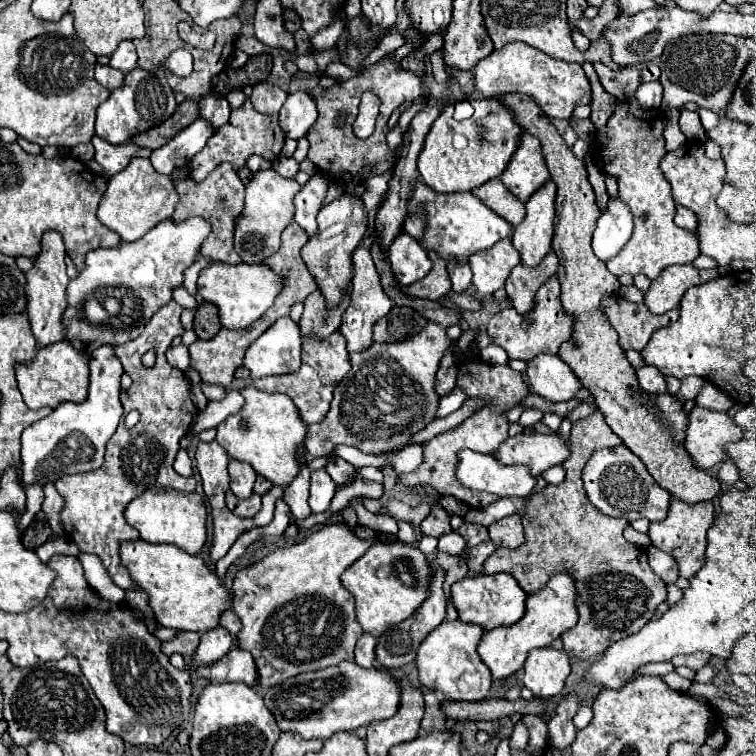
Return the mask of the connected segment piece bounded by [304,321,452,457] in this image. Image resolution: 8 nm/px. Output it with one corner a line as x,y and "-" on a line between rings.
428,321
418,335
404,343
372,343
364,351
350,353
352,369
336,387
328,415
324,421
308,425
304,447
310,457
326,457
332,449
328,445
352,445
374,455
406,445
412,433
434,419
438,407
434,375
450,345
452,339
446,335
446,327

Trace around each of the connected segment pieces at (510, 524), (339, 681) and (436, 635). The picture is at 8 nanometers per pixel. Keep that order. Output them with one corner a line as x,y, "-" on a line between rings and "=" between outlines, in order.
518,513
504,517
502,521
496,521
488,527
488,535
496,547
508,547
516,549
524,543
524,533
522,533
522,519
=
344,661
336,667
290,677
266,689
262,699
270,707
280,731
294,731
302,739
328,739
338,731
354,731
372,721
392,717
400,703
400,691
388,671
364,669
354,661
=
460,619
456,621
442,621
418,647
416,665
420,671
420,683
440,693
448,701
482,701
486,699
492,677
488,667
482,663
482,659
476,653
476,645
482,637
484,629
478,625
464,623

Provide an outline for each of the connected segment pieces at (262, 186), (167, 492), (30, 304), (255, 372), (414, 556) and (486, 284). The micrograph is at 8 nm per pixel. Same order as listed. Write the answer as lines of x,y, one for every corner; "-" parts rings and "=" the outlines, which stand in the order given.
274,169
258,171
252,175
250,183
246,185
244,211
236,221
234,233
234,251
240,253
246,263
260,263
260,259
266,259
280,249
280,235
294,217
292,199
300,189
302,187
294,179
286,179
=
152,487
128,503
124,517
128,525
136,527
140,537
148,543
170,543
190,555
196,555
206,541
206,507
198,493
180,493
174,489
=
46,231
42,237
42,249
34,259
34,265
30,271
26,271
26,311
30,317
32,333
40,347
52,345
64,339
64,327
62,327
62,313
66,309
66,263
64,263
64,241
62,235
56,231
=
290,317
278,319
268,331
264,331
246,351
244,365
250,369
250,377
286,375
300,369
302,363
302,335
298,323
=
378,541
342,573
342,585
356,599
356,619
364,633
380,637
388,627
408,619
428,597
428,575
426,555
420,549
404,543
=
510,239
496,243
488,251
478,251
468,259
472,267
472,285
478,295
492,295
496,289
502,289
510,271
520,263
520,253
514,249

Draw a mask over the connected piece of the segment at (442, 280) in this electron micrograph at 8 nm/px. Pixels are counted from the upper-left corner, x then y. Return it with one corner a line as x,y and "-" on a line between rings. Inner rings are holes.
434,255
434,265
424,279
420,279
408,287
400,287
400,291
404,295
432,299
432,301
446,297
446,293
450,289
452,289
452,283
450,283
448,273
446,273
446,263
440,263
440,255

